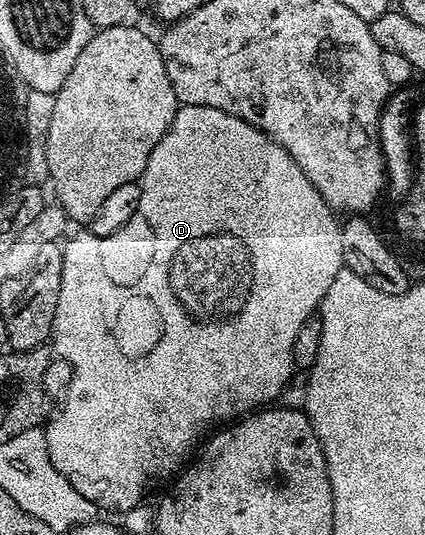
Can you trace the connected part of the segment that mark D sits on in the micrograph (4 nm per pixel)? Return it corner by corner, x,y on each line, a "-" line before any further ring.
181,105
171,123
171,127
165,132
163,139
159,139
155,151
151,151
151,155
147,159
145,172
139,178
140,185
141,194
137,197
137,210
126,219
125,225
119,226
114,233
109,233
106,237
96,237
93,233
77,233
73,238
70,236
64,242
63,279
59,287
59,307
55,307
51,349
56,356
58,353
73,368
73,378
69,381
69,390
65,393
65,402
62,403
61,410
54,417
52,414
44,426
47,451
51,455
51,463
55,463
55,467
72,483
75,491
79,491
79,495
83,495
94,507
98,510
110,509
117,515
124,515
129,509
142,504
146,500
145,488
148,487
149,481
157,481
160,477
170,476
169,478
172,478
186,464
185,456
189,452
192,454
218,427
260,410
262,407
272,406
280,398
285,385
295,372
293,363
295,335
299,335
299,327
303,327
303,323
310,320
318,312
323,295
327,295
327,287
331,287
331,283
335,283
335,275
339,275
339,271
345,264
341,225
339,221
333,218
336,217
334,210
330,209
328,203
323,199
323,195
319,195
319,191
315,191
311,179
307,179
307,175
303,175
303,171
297,166
295,159
291,159
291,155
287,155
287,151
282,145
275,143
263,131
251,127
251,123
247,123
235,115
227,115
227,111
219,111
215,107
203,107
202,105

